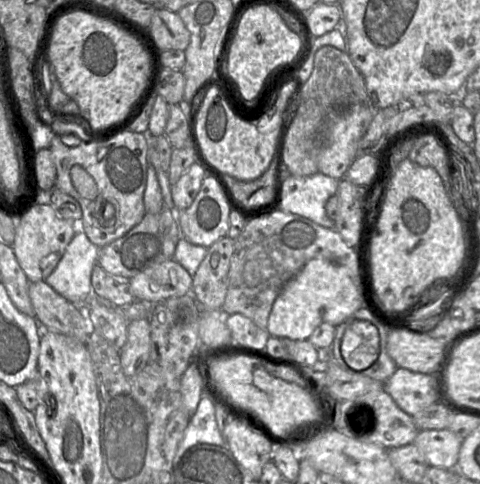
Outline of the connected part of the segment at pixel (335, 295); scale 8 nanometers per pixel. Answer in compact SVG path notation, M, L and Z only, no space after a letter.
M312 259L283 286L272 305L266 329L277 338L306 340L320 324L326 322L337 327L362 306L359 286L345 266L326 259Z

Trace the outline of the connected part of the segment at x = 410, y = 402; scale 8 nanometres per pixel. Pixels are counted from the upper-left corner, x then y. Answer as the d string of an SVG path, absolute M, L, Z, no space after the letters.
M398 367L384 383L384 389L411 416L436 403L435 382L431 374Z

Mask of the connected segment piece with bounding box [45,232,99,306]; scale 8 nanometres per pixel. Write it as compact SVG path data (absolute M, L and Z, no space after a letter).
M84 232L76 233L45 282L74 305L88 302L94 295L91 274L98 264L98 251Z

